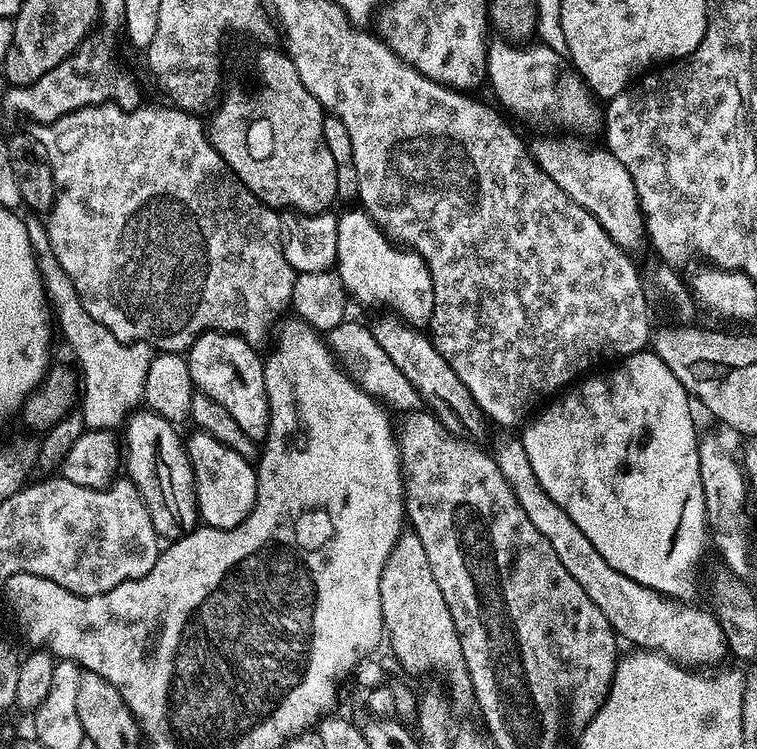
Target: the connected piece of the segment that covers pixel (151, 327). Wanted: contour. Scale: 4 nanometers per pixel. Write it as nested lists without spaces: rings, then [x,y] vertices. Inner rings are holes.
[[[116,102],[87,104],[85,108],[74,110],[52,124],[40,122],[35,125],[37,127],[36,132],[34,131],[35,143],[42,149],[43,155],[52,166],[52,177],[56,187],[52,207],[46,216],[47,247],[52,248],[53,254],[56,255],[53,256],[55,263],[59,264],[60,269],[70,278],[86,314],[102,322],[102,326],[106,326],[106,330],[110,330],[110,334],[114,334],[114,338],[118,338],[123,344],[151,344],[156,350],[183,353],[192,347],[197,336],[215,330],[235,332],[246,343],[260,346],[267,338],[268,331],[270,336],[274,325],[285,315],[283,312],[289,311],[294,282],[298,275],[284,253],[286,232],[283,227],[280,229],[281,213],[277,209],[269,208],[236,177],[231,166],[212,144],[205,121],[200,121],[199,115],[185,112],[184,109],[175,106],[144,107],[121,108]]]

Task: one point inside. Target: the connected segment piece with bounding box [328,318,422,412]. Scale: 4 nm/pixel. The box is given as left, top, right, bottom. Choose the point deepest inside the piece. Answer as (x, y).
(363, 359)

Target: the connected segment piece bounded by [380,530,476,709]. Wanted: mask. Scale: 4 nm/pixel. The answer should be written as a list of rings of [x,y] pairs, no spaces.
[[[411,530],[400,533],[394,542],[386,562],[382,566],[382,618],[388,642],[392,642],[392,652],[396,660],[412,676],[424,676],[433,672],[444,679],[443,687],[457,709],[472,708],[476,700],[472,679],[466,666],[466,658],[462,658],[462,646],[458,638],[458,630],[454,626],[454,618],[450,618],[450,610],[446,606],[446,598],[442,598],[442,590],[438,590],[438,582],[434,582],[434,570],[430,570],[430,558],[426,558],[426,546],[422,546],[422,538]]]

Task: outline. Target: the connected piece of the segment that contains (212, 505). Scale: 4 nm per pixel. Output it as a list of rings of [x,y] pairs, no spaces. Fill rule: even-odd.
[[[201,430],[192,432],[184,443],[194,470],[196,507],[200,520],[210,528],[233,529],[249,516],[257,500],[255,465],[210,433]]]

